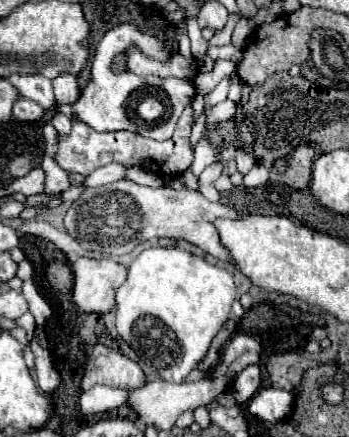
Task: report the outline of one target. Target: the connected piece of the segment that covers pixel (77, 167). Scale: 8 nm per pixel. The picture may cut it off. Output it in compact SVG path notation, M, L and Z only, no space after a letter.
M185 108L181 114L181 120L175 128L175 134L167 142L155 142L147 140L139 134L131 132L95 132L91 126L75 120L73 132L65 138L59 138L59 154L57 162L67 172L77 172L83 176L89 176L95 168L117 162L123 166L143 166L151 172L157 172L159 176L179 176L183 174L191 162L193 162L193 150L191 150L191 124L193 124L193 110Z

